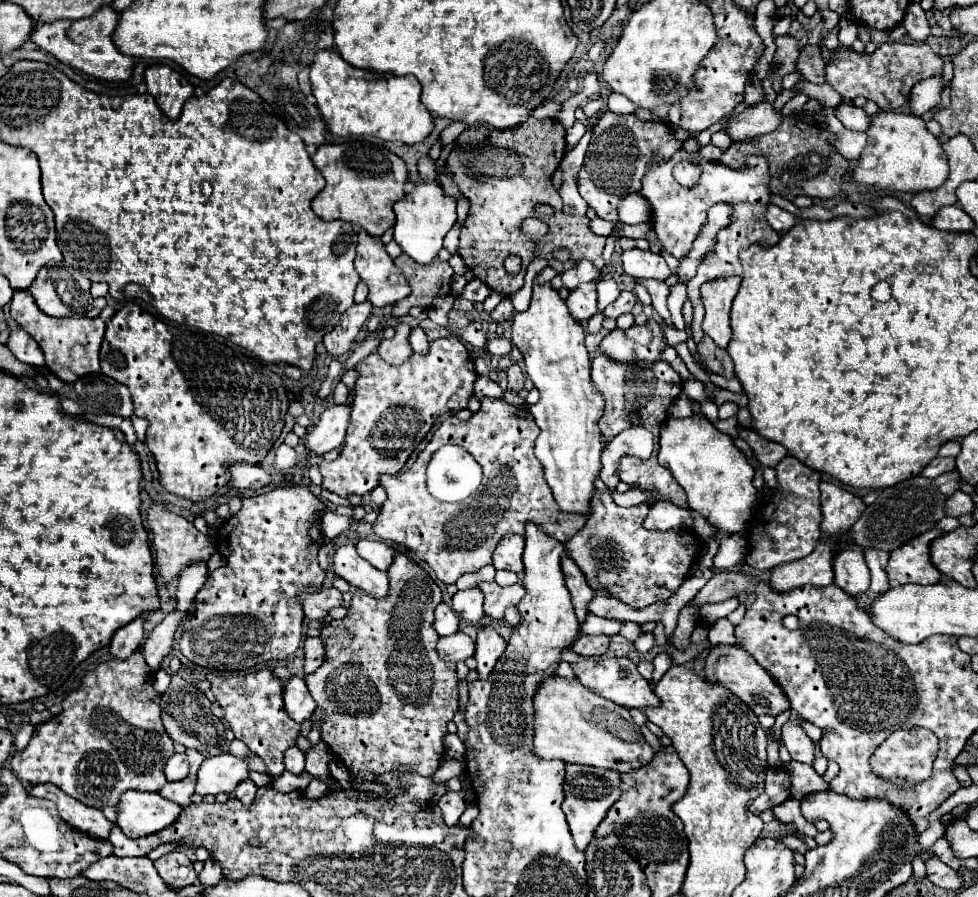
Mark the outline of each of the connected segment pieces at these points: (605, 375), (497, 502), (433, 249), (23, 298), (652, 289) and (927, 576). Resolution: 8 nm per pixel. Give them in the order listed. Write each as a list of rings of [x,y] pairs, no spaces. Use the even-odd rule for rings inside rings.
[[[595,353],[593,357],[593,369],[591,377],[597,389],[605,395],[605,413],[599,421],[599,429],[603,439],[611,439],[609,435],[619,433],[621,427],[629,427],[627,415],[637,413],[639,425],[649,429],[655,435],[655,441],[659,437],[659,427],[667,419],[667,407],[671,401],[675,401],[683,391],[683,381],[675,373],[675,369],[667,361],[655,361],[655,363],[619,363],[615,359],[609,359],[603,353]],[[617,425],[617,427],[615,427]]]
[[[483,399],[481,409],[469,421],[459,421],[455,415],[445,417],[409,471],[395,477],[381,477],[379,483],[387,491],[387,501],[383,503],[373,531],[385,537],[385,541],[407,547],[425,563],[431,563],[437,547],[443,547],[443,575],[437,575],[443,583],[455,583],[461,575],[475,573],[489,565],[499,539],[509,533],[525,535],[525,523],[535,523],[559,543],[569,541],[585,525],[587,515],[569,515],[557,507],[545,483],[543,467],[533,455],[535,439],[537,423],[531,413],[509,405],[505,399]],[[443,445],[463,447],[483,469],[479,489],[459,503],[443,503],[427,491],[425,467],[431,455]]]
[[[417,181],[415,187],[395,203],[393,211],[397,215],[395,221],[395,241],[401,245],[401,249],[415,259],[421,265],[431,263],[439,249],[443,247],[443,237],[447,235],[447,231],[455,225],[457,221],[457,213],[455,213],[455,199],[449,197],[443,187],[439,185],[439,181]]]
[[[15,291],[11,299],[11,317],[41,345],[45,353],[45,367],[65,383],[75,383],[79,377],[97,373],[99,371],[99,347],[105,335],[105,321],[103,319],[89,319],[89,317],[71,317],[71,319],[55,319],[35,305],[33,297]]]
[[[641,279],[641,281],[637,281],[637,283],[641,283],[641,285],[647,287],[649,295],[651,295],[651,305],[653,305],[653,309],[659,313],[659,317],[663,319],[663,323],[675,329],[675,325],[673,325],[673,321],[671,321],[671,315],[669,315],[669,311],[667,311],[667,297],[669,297],[669,293],[671,293],[671,291],[669,291],[669,285],[667,285],[665,281],[657,281],[657,279]]]
[[[931,529],[917,539],[909,541],[905,547],[899,547],[891,553],[887,575],[889,585],[905,585],[905,583],[917,583],[917,585],[935,585],[941,577],[941,573],[931,563],[929,545],[933,539],[941,537],[945,531]]]

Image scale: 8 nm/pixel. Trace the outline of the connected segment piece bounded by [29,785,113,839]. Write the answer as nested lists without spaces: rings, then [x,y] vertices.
[[[37,785],[31,787],[29,793],[39,799],[49,799],[57,805],[59,817],[69,823],[75,831],[81,831],[83,835],[93,835],[93,839],[107,839],[109,831],[113,829],[113,823],[101,813],[101,809],[85,807],[83,803],[77,803],[77,799],[69,799],[69,795],[61,795],[61,789],[53,785]]]

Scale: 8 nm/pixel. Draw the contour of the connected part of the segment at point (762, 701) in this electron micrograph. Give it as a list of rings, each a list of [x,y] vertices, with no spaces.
[[[719,645],[713,647],[711,653],[705,659],[705,677],[709,683],[719,683],[727,687],[731,693],[735,693],[741,701],[745,701],[755,715],[773,715],[777,717],[783,711],[789,711],[789,699],[781,691],[781,687],[775,683],[775,679],[741,647],[729,647]]]

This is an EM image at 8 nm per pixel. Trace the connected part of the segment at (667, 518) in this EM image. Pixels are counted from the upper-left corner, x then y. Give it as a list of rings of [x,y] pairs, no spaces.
[[[657,501],[649,507],[645,527],[647,529],[659,529],[659,531],[679,529],[679,527],[689,529],[691,527],[691,515],[687,509],[681,509],[669,501]]]

